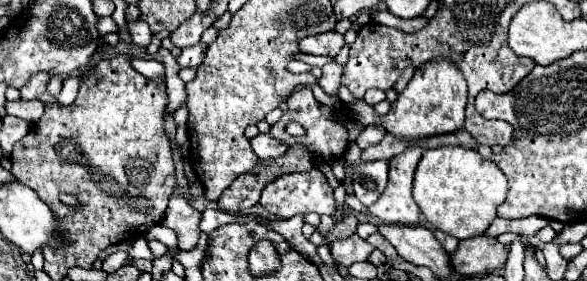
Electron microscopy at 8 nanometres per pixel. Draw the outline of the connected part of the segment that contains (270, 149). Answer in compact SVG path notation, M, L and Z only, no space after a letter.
M259 133L257 137L251 139L251 147L253 147L253 153L262 160L278 158L287 151L287 145L283 145L281 141L275 141L263 133Z

